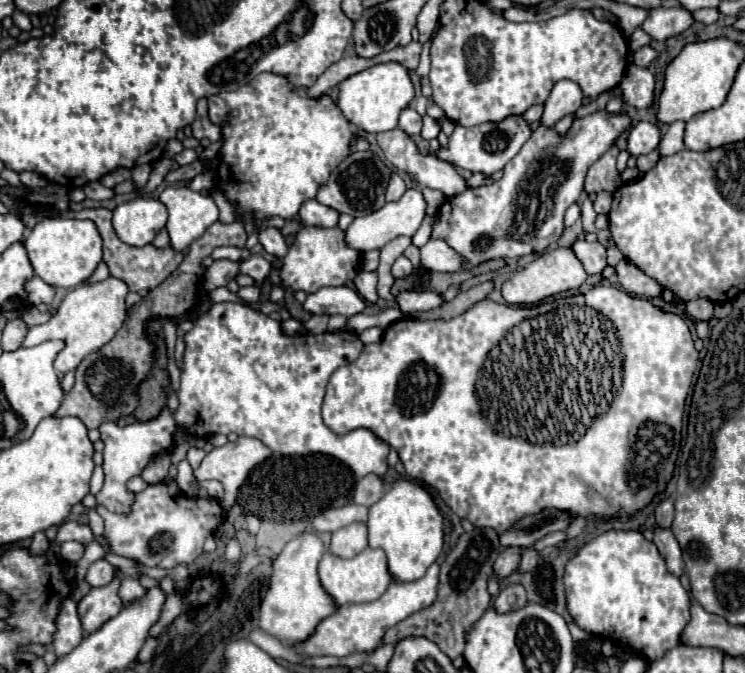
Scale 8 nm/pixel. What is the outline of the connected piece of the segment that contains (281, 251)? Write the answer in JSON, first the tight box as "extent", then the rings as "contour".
{"extent":[259,228,287,258],"contour":[[[265,228],[265,230],[259,230],[259,242],[263,244],[263,248],[277,256],[277,258],[283,258],[287,254],[287,244],[285,244],[285,238],[283,234],[277,230],[277,228]]]}

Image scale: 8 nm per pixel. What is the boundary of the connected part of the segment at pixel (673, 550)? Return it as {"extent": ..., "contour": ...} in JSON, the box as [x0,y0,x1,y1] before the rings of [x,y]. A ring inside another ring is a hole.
{"extent":[653,528,685,576],"contour":[[[655,528],[653,544],[659,548],[659,554],[665,558],[669,572],[675,574],[675,576],[683,576],[683,572],[685,572],[685,564],[683,564],[681,548],[679,548],[679,544],[677,544],[673,532],[671,532],[671,530]]]}

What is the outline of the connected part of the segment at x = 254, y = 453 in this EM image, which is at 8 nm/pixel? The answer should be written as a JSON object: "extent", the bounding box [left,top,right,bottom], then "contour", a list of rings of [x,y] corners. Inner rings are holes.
{"extent":[193,438,271,509],"contour":[[[237,438],[235,442],[227,442],[225,446],[213,448],[201,462],[199,468],[193,470],[193,476],[197,482],[203,480],[219,480],[225,486],[225,494],[228,497],[223,497],[220,501],[223,509],[230,509],[237,501],[240,487],[245,483],[251,471],[263,462],[265,458],[271,456],[271,450],[265,448],[265,444],[261,444],[257,438]]]}

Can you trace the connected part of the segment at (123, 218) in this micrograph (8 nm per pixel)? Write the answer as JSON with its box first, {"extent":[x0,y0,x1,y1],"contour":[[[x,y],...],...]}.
{"extent":[113,196,165,248],"contour":[[[137,196],[113,210],[113,228],[117,236],[125,244],[137,248],[151,244],[157,232],[165,228],[165,222],[165,206],[149,196]]]}

